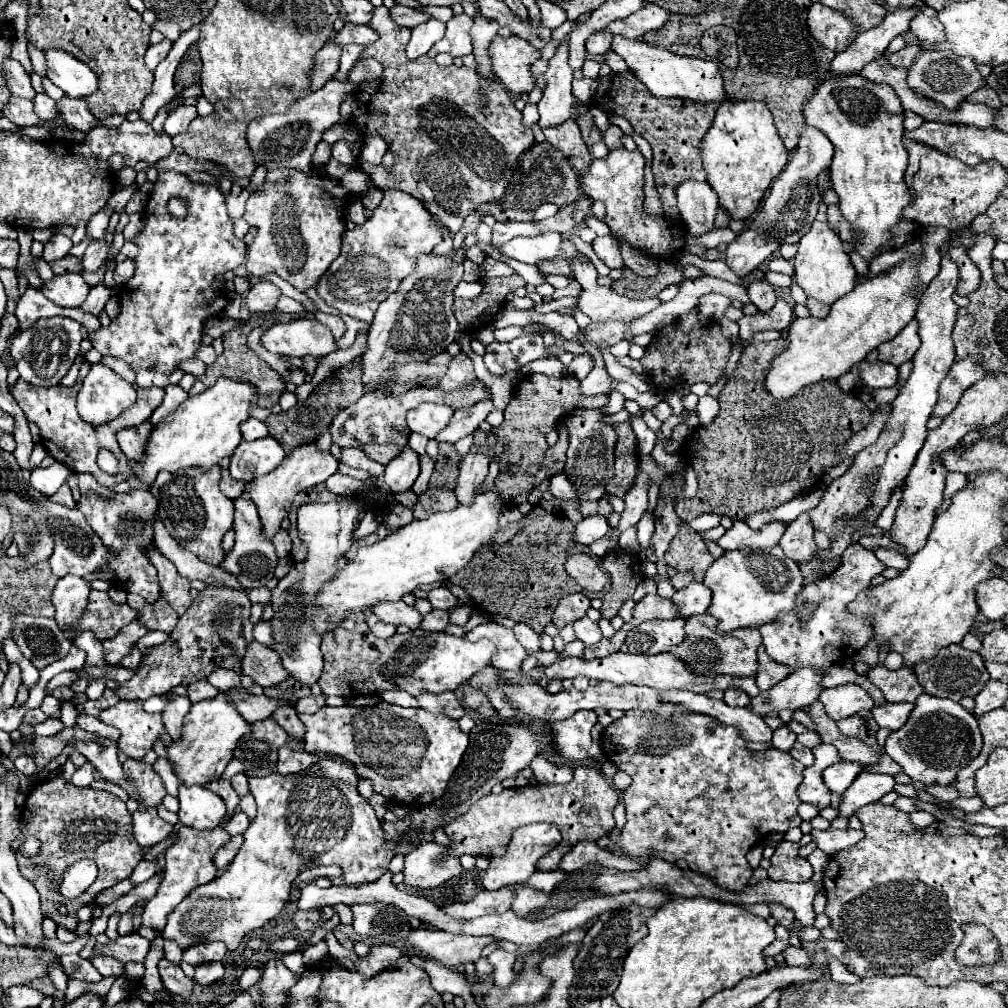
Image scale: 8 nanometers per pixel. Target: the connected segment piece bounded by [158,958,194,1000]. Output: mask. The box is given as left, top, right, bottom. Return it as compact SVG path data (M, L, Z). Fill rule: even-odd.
M162 958L160 964L158 964L158 970L160 970L160 976L162 976L162 984L166 990L170 990L172 994L178 994L180 998L190 998L190 992L192 992L192 986L194 986L194 980L188 978L180 966L172 964L170 960Z

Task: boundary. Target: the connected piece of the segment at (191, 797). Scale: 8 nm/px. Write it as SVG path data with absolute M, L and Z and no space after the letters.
M180 784L180 810L178 818L184 826L192 826L196 830L208 830L220 824L226 814L226 806L222 798L210 792L206 786Z

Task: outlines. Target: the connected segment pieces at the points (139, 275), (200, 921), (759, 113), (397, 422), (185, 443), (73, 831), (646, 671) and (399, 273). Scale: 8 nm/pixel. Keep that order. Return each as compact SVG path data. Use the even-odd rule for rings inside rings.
M160 170L156 186L146 204L146 216L148 218L144 230L132 238L132 242L138 246L138 256L134 258L136 272L120 290L120 314L116 316L116 320L110 322L108 328L100 328L98 332L90 334L90 340L100 354L124 360L134 370L136 384L140 388L166 388L168 378L178 368L178 364L196 358L196 350L202 346L204 322L210 316L224 312L224 308L228 306L228 296L222 290L214 288L214 280L218 274L236 270L244 262L246 244L234 236L234 220L226 212L222 192L212 184L190 182L186 174L178 174L172 170ZM170 196L184 196L188 200L186 218L174 218L168 214L164 198Z
M326 756L294 776L280 776L272 772L266 778L250 778L250 792L256 798L256 818L250 822L248 830L242 834L244 842L238 848L236 858L228 868L212 882L194 888L168 916L168 924L162 932L164 938L172 938L180 948L188 948L196 942L222 940L228 950L236 950L244 936L252 930L262 928L272 920L290 898L290 886L296 876L304 870L316 866L340 866L342 882L348 886L360 886L376 882L388 872L388 864L394 858L390 842L386 840L382 822L376 818L372 804L358 794L356 764L340 756Z
M758 100L722 102L700 144L700 156L708 172L708 184L720 198L720 206L738 220L746 220L756 212L768 186L788 162L788 150L774 126L774 116L768 106Z
M476 382L474 388L466 388L462 392L452 392L452 394L442 394L440 388L414 388L408 390L406 394L400 396L384 396L382 392L376 394L364 394L358 402L350 404L344 408L332 422L332 442L338 444L340 448L360 448L366 444L396 444L396 446L406 446L408 444L408 426L406 426L406 412L410 408L416 408L420 402L440 402L448 404L450 408L462 408L462 406L472 406L480 400L488 398L484 384Z
M220 378L206 392L198 396L188 396L188 400L182 402L174 414L154 426L146 444L144 460L134 466L134 474L138 474L140 480L144 480L146 484L152 484L160 470L176 472L190 466L210 468L212 464L218 464L240 444L240 422L250 418L250 410L258 406L256 400L258 390L250 382L240 382L234 378Z
M60 772L38 782L26 798L22 808L22 842L28 836L42 840L42 848L40 854L32 858L16 850L20 872L26 880L38 884L38 874L34 872L36 864L48 864L56 874L64 874L66 868L72 866L74 862L82 858L90 858L96 862L100 870L96 882L84 894L80 894L80 898L70 900L60 894L40 894L42 912L50 916L58 926L64 926L68 930L74 930L78 924L76 920L78 908L92 902L98 892L112 888L124 878L130 878L136 864L142 860L140 846L132 836L132 816L128 814L126 804L110 792L102 792L94 788L78 788L72 782L68 782ZM54 902L62 902L68 908L68 914L60 916L58 910L54 908Z
M614 652L608 654L604 658L594 658L594 660L586 660L586 658L562 658L560 662L552 664L552 666L540 666L540 668L532 668L528 672L530 678L534 678L534 682L538 684L542 674L546 676L546 680L554 680L554 678L576 678L576 676L586 676L590 680L600 680L600 682L612 682L616 686L624 686L624 684L644 684L644 686L652 686L656 690L672 690L672 688L680 688L680 690L692 690L692 692L710 692L714 688L726 690L730 686L734 688L742 688L748 696L756 696L760 690L754 682L754 678L734 678L734 676L716 676L716 678L702 678L702 676L694 676L688 672L688 668L674 658L670 652L666 654L654 654L654 656L644 656L644 654L630 654L630 652Z
M384 189L382 204L374 210L372 218L368 218L364 224L354 226L352 230L344 232L342 252L330 264L326 274L318 280L316 292L328 306L334 306L340 312L340 316L352 316L356 320L370 324L378 304L384 298L388 298L390 294L394 294L398 290L400 282L408 274L412 274L412 270L416 268L418 254L430 254L438 242L442 242L440 226L436 224L436 220L430 216L430 212L424 208L424 204L420 200L416 200L414 196L400 190Z

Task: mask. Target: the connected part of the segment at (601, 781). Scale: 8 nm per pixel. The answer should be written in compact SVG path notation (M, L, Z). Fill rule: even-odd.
M582 762L574 768L572 782L564 786L556 784L528 784L524 788L508 788L500 794L488 794L474 802L466 814L454 818L450 826L444 828L450 844L446 846L448 854L460 858L462 854L470 856L502 856L510 842L514 828L532 824L532 822L550 822L556 824L562 832L562 844L556 846L546 860L538 864L538 870L556 870L560 858L580 840L600 840L614 828L612 810L618 804L618 792L612 782L588 762Z

